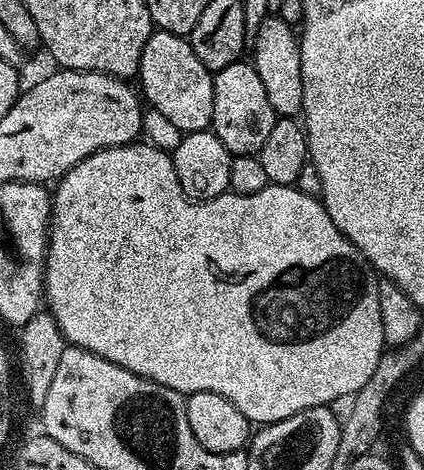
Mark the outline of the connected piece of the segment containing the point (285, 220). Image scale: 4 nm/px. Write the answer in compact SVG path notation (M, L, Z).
M135 143L133 145L121 145L120 147L108 147L88 155L88 159L76 163L76 167L72 167L62 176L56 185L58 190L56 188L53 190L50 231L46 247L46 264L44 266L44 301L48 306L48 312L56 319L56 323L60 327L60 331L65 335L67 342L81 349L92 351L96 355L108 359L108 363L116 363L144 379L160 383L177 393L189 395L200 391L212 391L216 395L224 395L224 399L228 399L228 403L232 403L236 407L236 411L240 411L258 427L271 425L280 419L288 419L308 407L330 405L335 403L334 401L340 400L341 397L347 396L349 398L351 395L361 391L361 388L368 383L368 379L371 378L373 371L376 369L382 353L387 348L386 340L384 339L384 327L380 325L380 291L378 290L380 277L375 270L367 265L366 258L363 257L362 252L341 233L336 227L336 223L332 223L332 219L322 205L321 200L304 195L293 185L268 184L264 187L264 191L256 191L256 195L236 195L227 191L219 197L214 197L211 201L192 201L180 187L180 179L176 179L176 167L174 166L173 156L167 150L165 153L164 150L157 149L154 145L142 144Z

